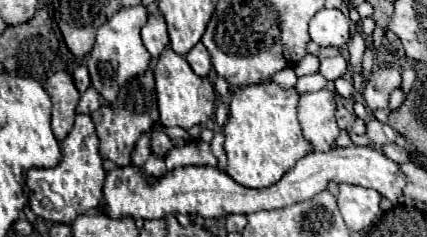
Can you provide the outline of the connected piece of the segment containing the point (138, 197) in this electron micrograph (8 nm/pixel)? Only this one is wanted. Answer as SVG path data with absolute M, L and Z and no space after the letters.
M348 146L348 148L330 150L330 152L310 152L302 160L298 160L296 166L282 176L282 180L278 180L276 184L272 184L268 188L260 188L260 190L246 188L246 186L238 184L224 170L214 168L214 166L176 168L176 170L166 172L164 176L160 176L154 184L148 184L148 176L142 172L142 168L130 164L130 166L124 166L124 168L114 168L106 174L104 188L102 188L104 198L102 198L100 212L104 212L110 218L142 218L142 220L164 218L164 216L174 214L174 212L176 214L186 214L186 216L202 216L202 218L220 218L222 210L224 210L224 214L252 214L252 212L260 212L260 210L274 210L274 208L284 208L288 204L294 204L294 202L310 200L318 192L326 190L326 184L330 180L358 184L358 186L364 186L364 188L374 188L384 198L388 198L390 202L398 202L404 196L404 186L406 186L406 176L400 170L400 166L396 162L392 162L390 158L386 158L384 152L380 152L376 148L370 148L370 146Z

